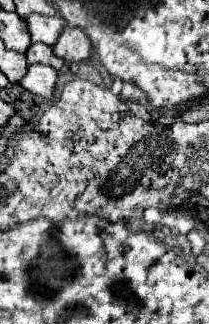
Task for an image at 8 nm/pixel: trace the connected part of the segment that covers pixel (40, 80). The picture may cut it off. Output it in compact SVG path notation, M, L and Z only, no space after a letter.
M30 65L28 73L20 79L20 85L40 97L50 97L56 83L56 69L50 65Z

